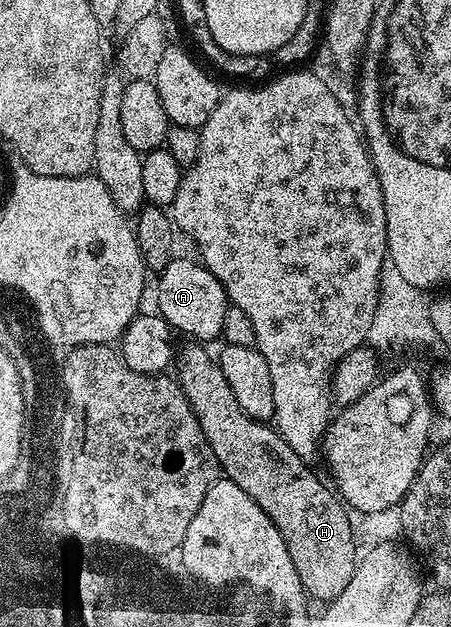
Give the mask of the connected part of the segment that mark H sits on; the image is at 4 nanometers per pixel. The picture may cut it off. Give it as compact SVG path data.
M191 343L187 348L182 348L180 355L177 359L177 367L179 363L179 375L177 374L177 382L182 391L186 395L186 399L190 403L190 407L194 410L194 415L198 419L198 423L201 425L202 432L205 433L206 440L209 441L210 448L213 449L214 456L217 457L217 461L220 466L220 470L224 473L226 478L233 480L237 485L244 489L245 493L249 493L253 501L257 505L261 506L261 509L265 509L265 513L270 517L270 520L277 525L278 532L285 538L286 548L289 549L289 555L293 559L294 568L297 569L297 575L301 579L304 591L306 591L312 598L323 599L323 601L330 601L336 598L345 587L347 587L349 581L352 579L352 575L355 573L355 566L357 562L357 554L355 555L355 543L353 541L353 531L351 529L351 523L349 521L350 514L346 509L346 506L342 503L342 500L336 495L336 492L328 485L328 487L313 473L310 468L311 465L301 456L289 448L289 445L283 439L283 436L279 434L278 430L275 430L270 424L266 422L258 421L246 414L244 409L236 401L236 397L228 383L228 379L225 378L222 369L218 362L201 347L200 344Z

